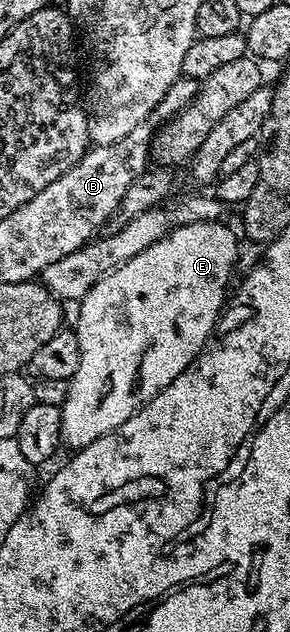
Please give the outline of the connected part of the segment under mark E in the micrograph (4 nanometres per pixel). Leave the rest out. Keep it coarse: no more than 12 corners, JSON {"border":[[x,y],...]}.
{"border":[[177,226],[79,308],[62,440],[108,435],[205,349],[239,234]]}

